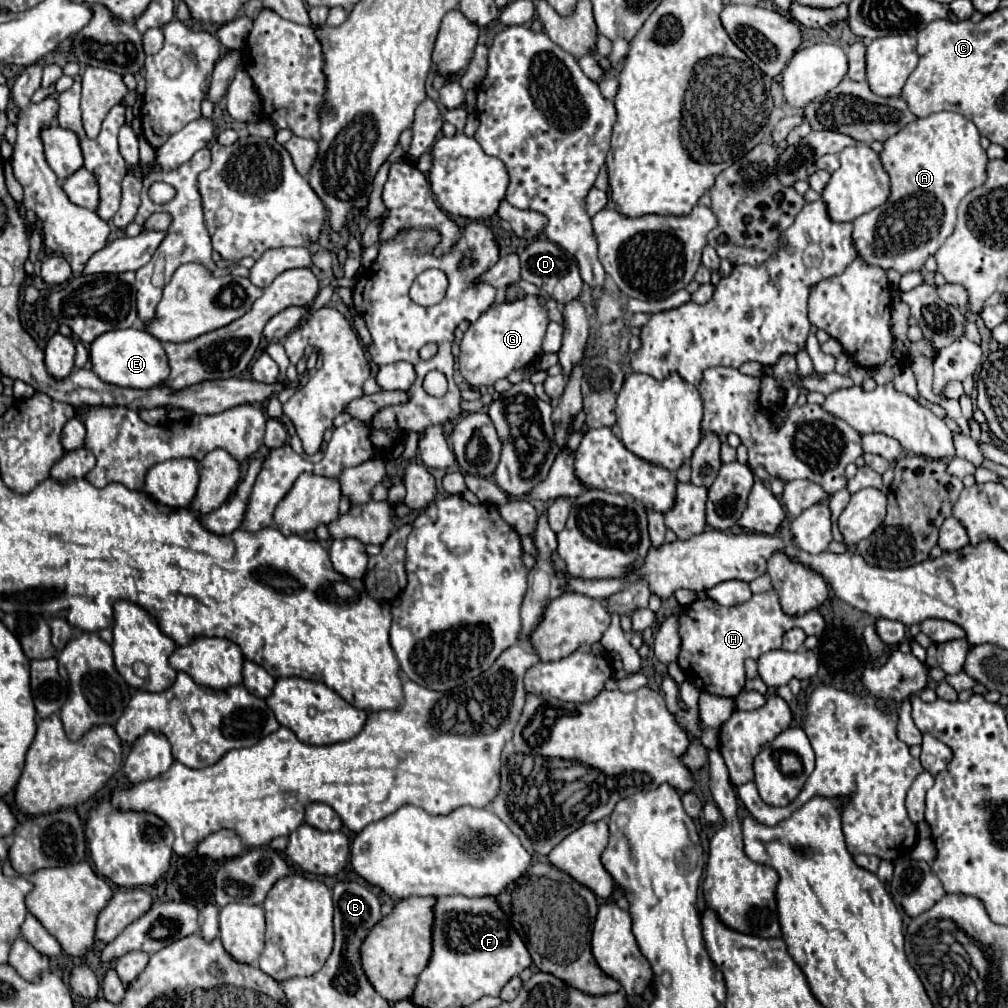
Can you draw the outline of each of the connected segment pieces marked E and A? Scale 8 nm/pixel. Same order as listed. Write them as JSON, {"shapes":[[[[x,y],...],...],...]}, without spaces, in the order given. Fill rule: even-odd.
{"shapes":[[[[140,327],[108,331],[106,335],[100,335],[98,339],[94,339],[94,343],[90,345],[90,363],[92,363],[92,371],[102,381],[118,387],[150,389],[150,387],[162,385],[162,381],[170,373],[162,343],[146,329],[140,329]]],[[[934,113],[916,119],[898,131],[898,135],[890,137],[884,143],[880,159],[892,181],[890,199],[882,207],[854,219],[854,247],[866,263],[886,271],[920,271],[926,259],[934,255],[952,233],[962,197],[986,181],[988,157],[980,145],[980,133],[974,123],[958,113]]]]}

